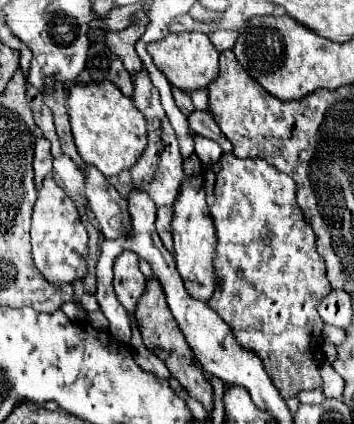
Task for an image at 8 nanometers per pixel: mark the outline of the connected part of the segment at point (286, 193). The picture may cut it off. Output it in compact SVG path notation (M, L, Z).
M223 153L221 159L209 165L205 173L205 191L209 213L217 231L213 259L217 283L207 305L229 325L237 343L261 359L269 379L283 399L295 397L303 389L319 389L323 321L317 313L317 303L329 295L331 285L325 275L323 257L315 249L315 233L297 205L295 181L263 159L239 159L233 153Z

